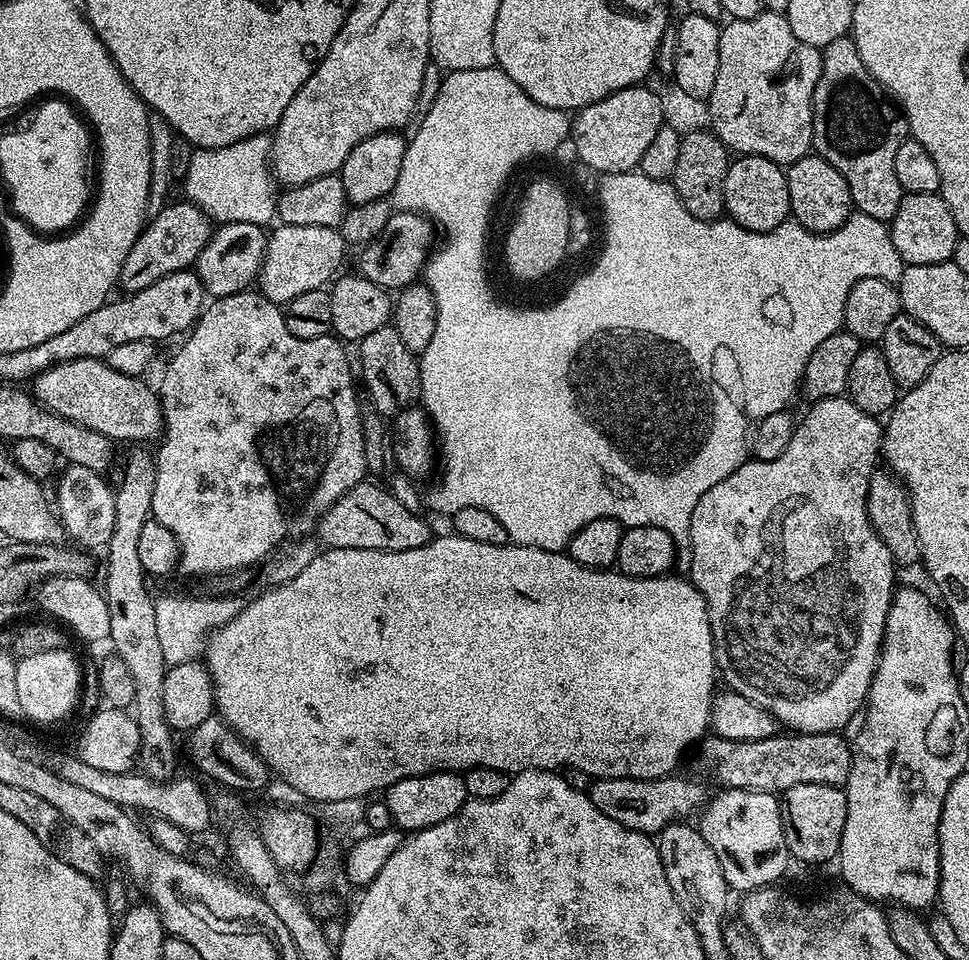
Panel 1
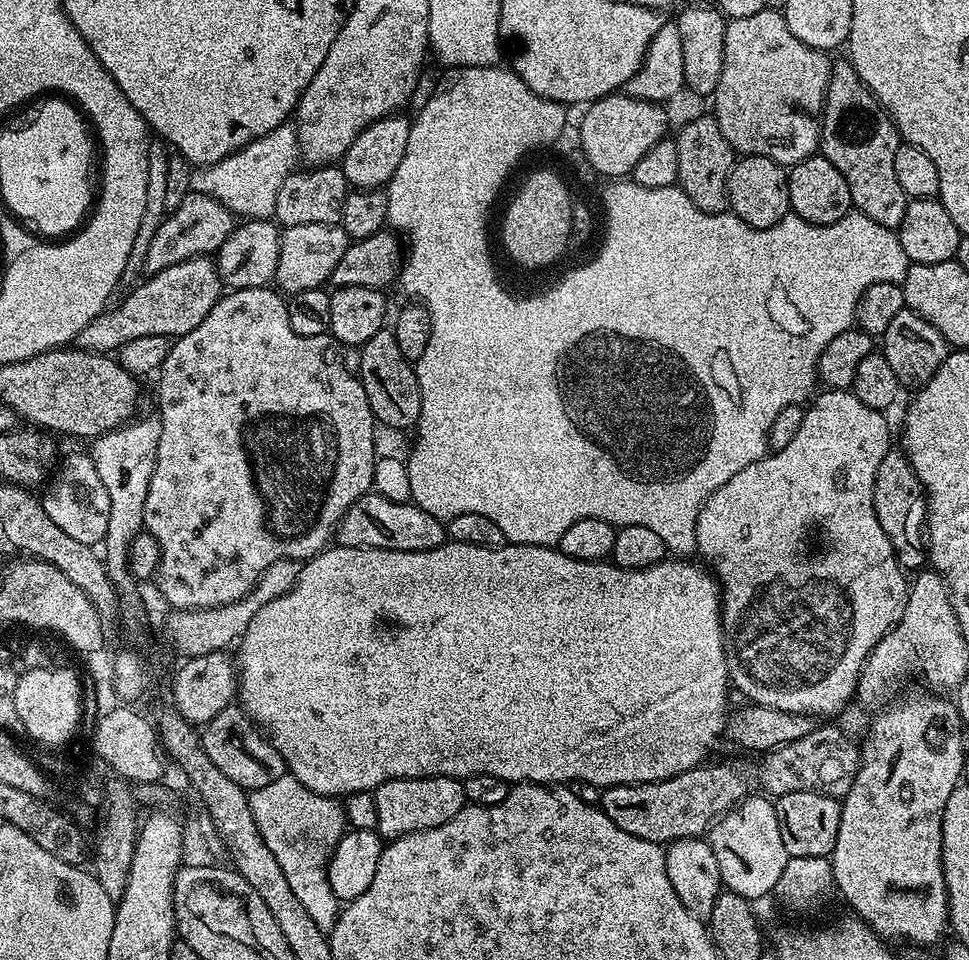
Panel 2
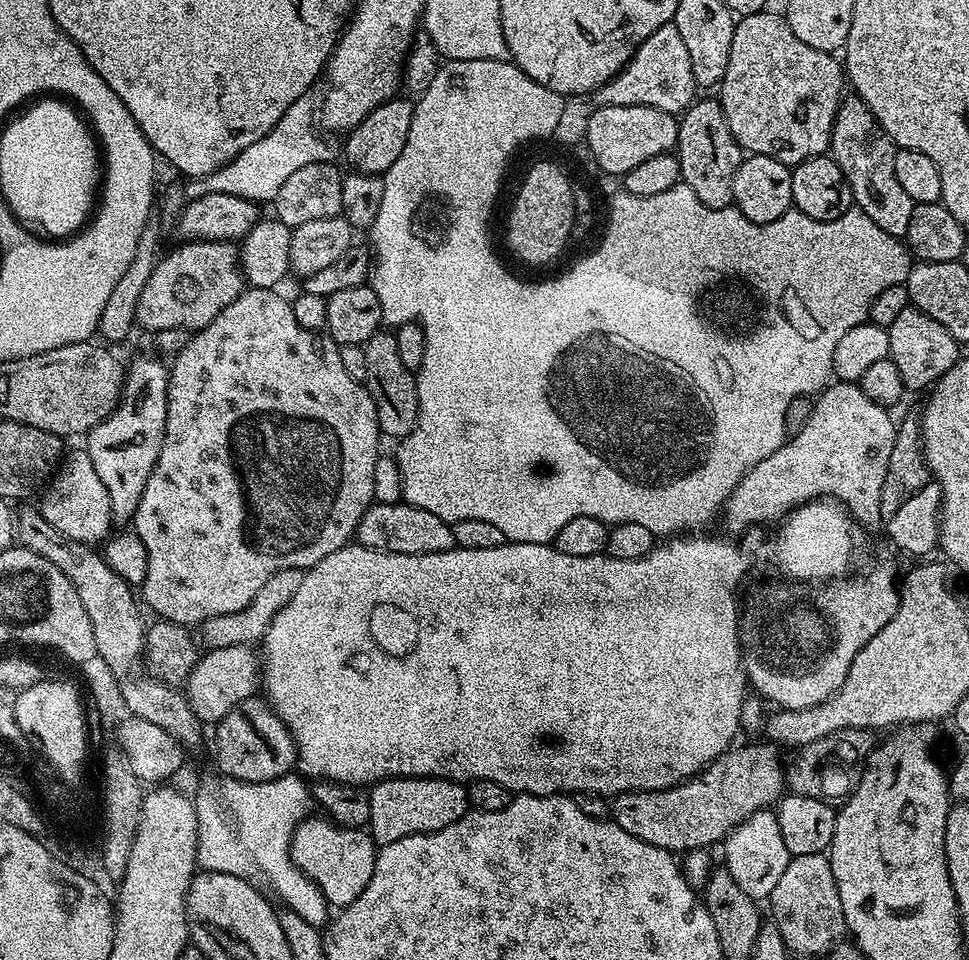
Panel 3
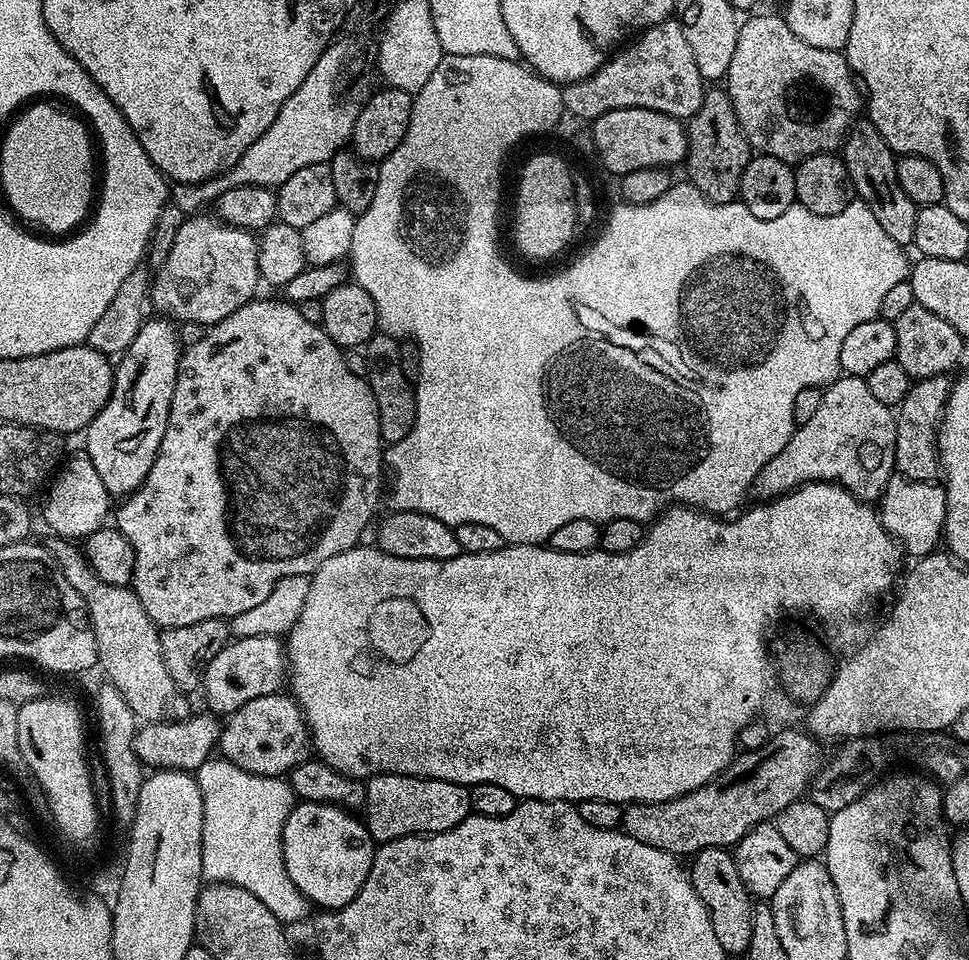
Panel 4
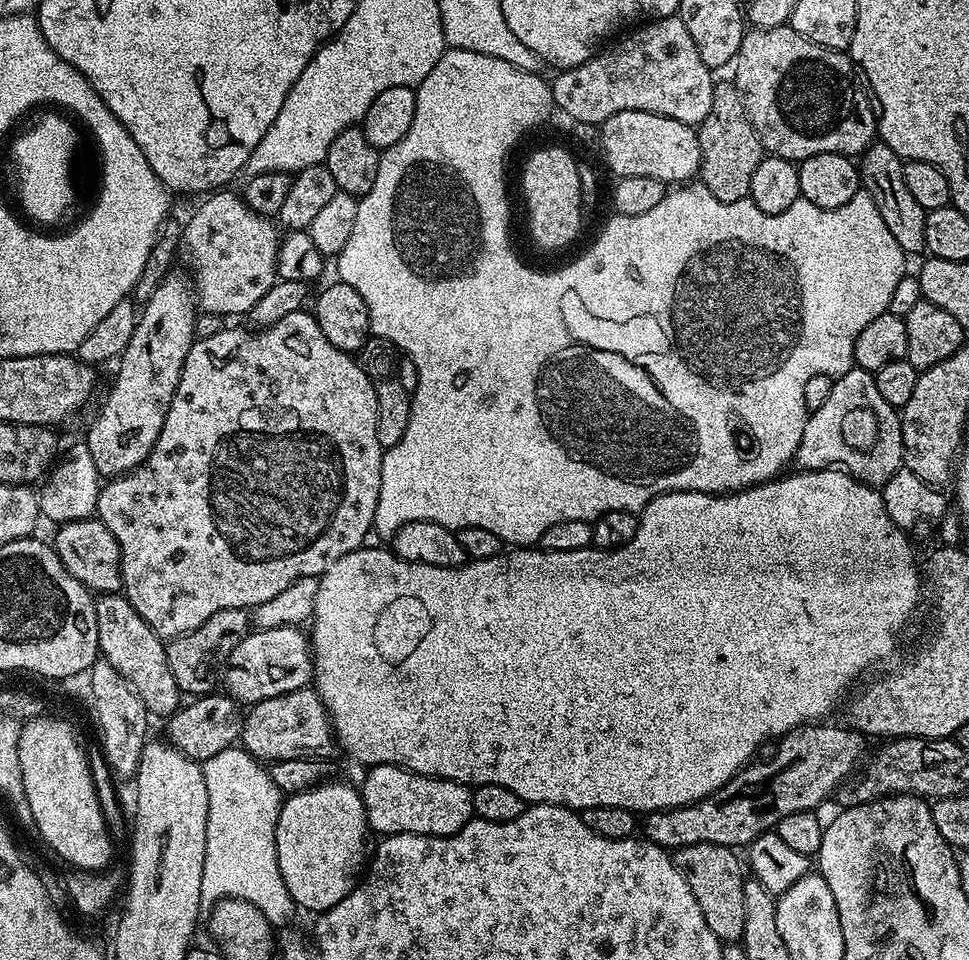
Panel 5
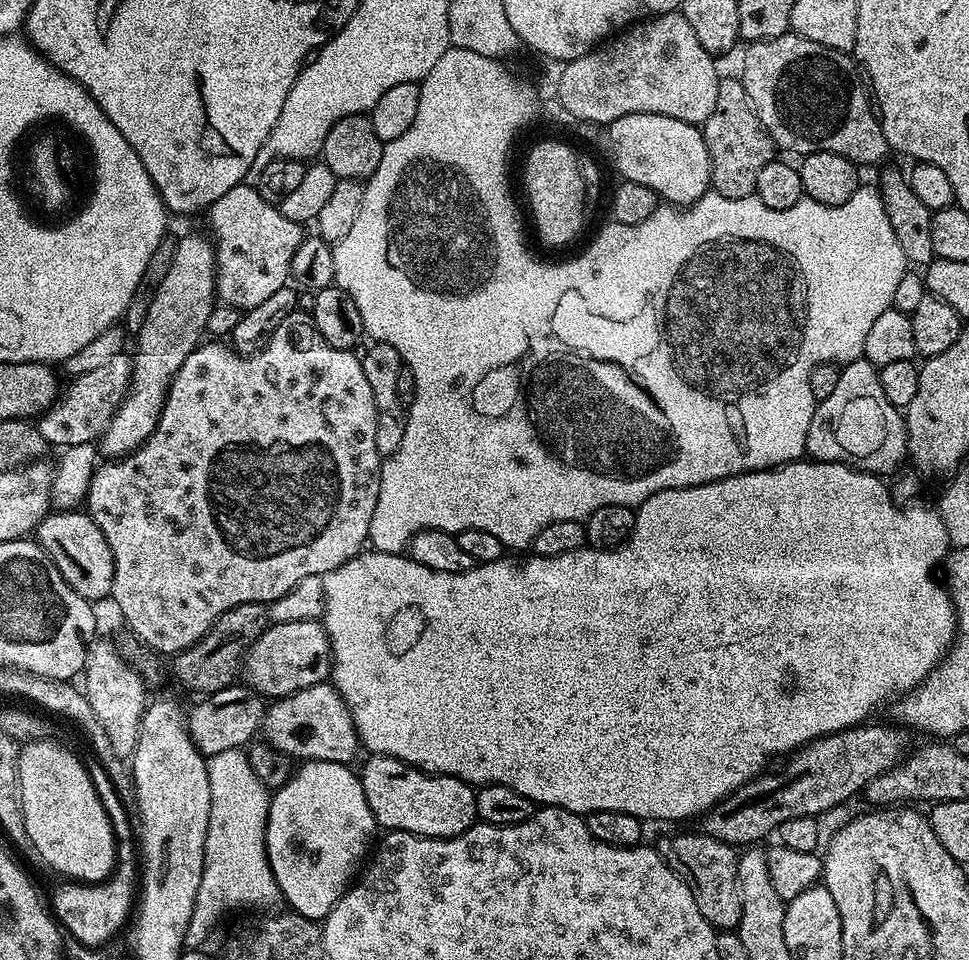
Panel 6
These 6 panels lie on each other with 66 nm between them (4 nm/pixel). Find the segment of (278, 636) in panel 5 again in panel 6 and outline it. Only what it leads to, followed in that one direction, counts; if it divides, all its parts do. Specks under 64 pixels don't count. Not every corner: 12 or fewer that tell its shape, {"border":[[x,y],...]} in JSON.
{"border":[[320,620],[269,623],[242,676],[265,698],[325,683]]}

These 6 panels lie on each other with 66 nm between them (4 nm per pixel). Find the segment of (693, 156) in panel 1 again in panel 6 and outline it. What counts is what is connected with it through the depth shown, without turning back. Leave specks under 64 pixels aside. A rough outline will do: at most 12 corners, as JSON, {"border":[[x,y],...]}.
{"border":[[725,75],[702,125],[711,191],[753,195],[774,158],[743,79]]}

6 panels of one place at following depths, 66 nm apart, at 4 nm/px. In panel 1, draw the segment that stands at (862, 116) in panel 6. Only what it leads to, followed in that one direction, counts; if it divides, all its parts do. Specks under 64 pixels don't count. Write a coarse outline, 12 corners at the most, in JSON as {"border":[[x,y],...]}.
{"border":[[765,10],[720,30],[711,131],[781,166],[813,151],[821,49]]}

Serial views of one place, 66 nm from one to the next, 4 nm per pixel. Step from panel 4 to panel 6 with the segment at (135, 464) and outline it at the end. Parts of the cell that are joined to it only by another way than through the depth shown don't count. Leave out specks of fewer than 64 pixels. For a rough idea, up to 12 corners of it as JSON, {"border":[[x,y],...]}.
{"border":[[176,240],[134,336],[132,386],[98,441],[129,456],[205,339],[216,249]]}

